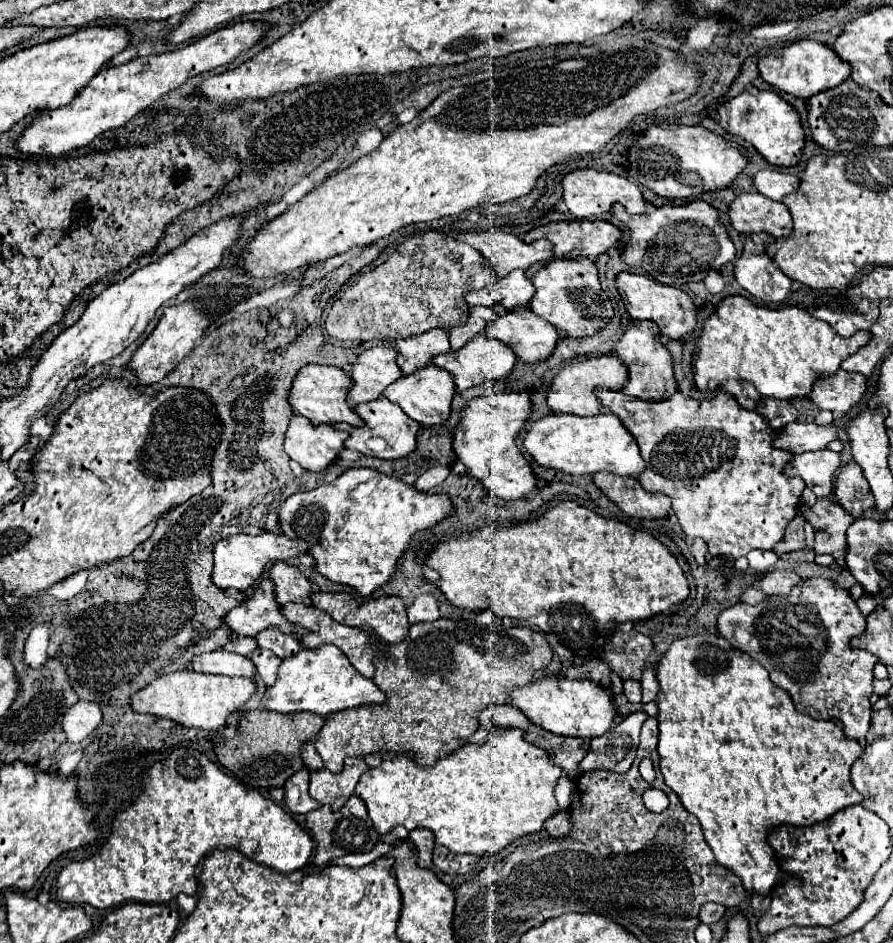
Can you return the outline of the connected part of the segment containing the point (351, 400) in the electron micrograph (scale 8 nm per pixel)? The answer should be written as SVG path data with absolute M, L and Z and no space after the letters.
M376 345L372 349L366 349L352 365L352 387L346 395L346 401L350 407L356 407L360 403L378 399L386 385L394 383L394 379L400 377L402 371L396 365L396 351L392 347Z

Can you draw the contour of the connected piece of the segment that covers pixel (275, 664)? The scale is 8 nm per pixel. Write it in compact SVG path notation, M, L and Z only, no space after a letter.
M256 649L256 651L250 655L250 661L256 665L256 671L258 671L258 675L264 679L266 685L274 683L276 671L278 671L282 659L278 659L278 657L276 657L272 651L268 651L268 649Z

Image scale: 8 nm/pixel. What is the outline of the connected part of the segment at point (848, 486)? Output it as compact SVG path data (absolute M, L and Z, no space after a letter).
M850 461L838 471L834 495L838 503L854 517L862 517L868 509L874 507L874 495L862 473L862 467L856 461Z

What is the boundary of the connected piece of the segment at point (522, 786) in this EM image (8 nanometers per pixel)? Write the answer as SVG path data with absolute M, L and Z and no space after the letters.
M504 729L500 735L492 735L486 743L472 743L458 747L454 753L440 757L434 765L418 765L408 755L392 755L382 759L378 767L368 769L356 785L356 795L364 801L374 829L380 835L390 833L396 825L404 825L408 831L426 827L434 833L436 845L444 845L454 855L492 855L502 851L514 839L542 831L548 817L558 811L554 799L554 787L562 775L562 769L550 763L544 749L528 743L522 729Z

